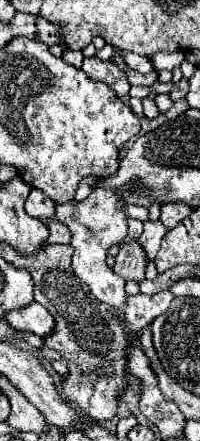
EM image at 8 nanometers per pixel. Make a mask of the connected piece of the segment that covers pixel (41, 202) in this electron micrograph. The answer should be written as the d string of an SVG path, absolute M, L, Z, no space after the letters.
M32 189L26 199L26 213L36 219L52 219L54 217L54 201L46 197L40 189Z

